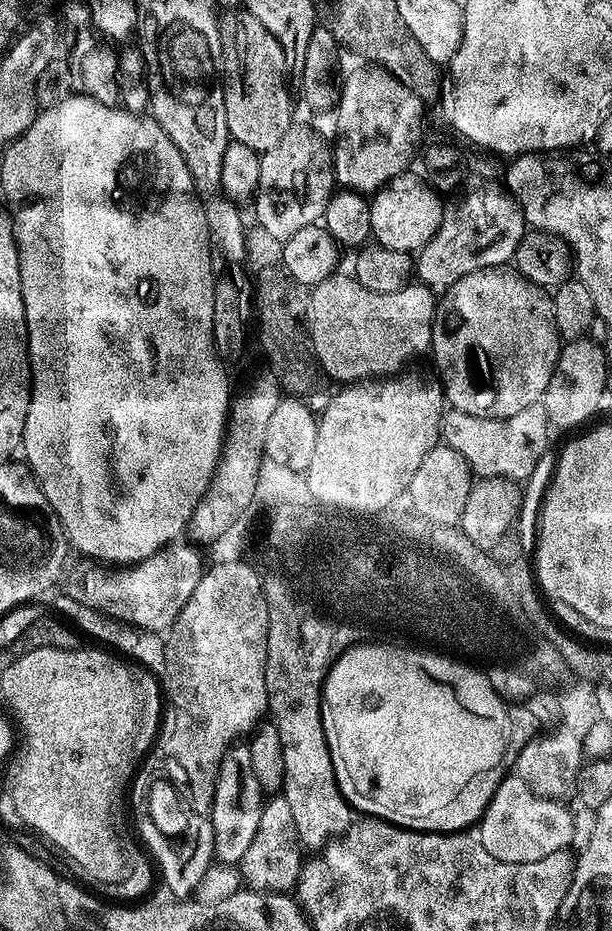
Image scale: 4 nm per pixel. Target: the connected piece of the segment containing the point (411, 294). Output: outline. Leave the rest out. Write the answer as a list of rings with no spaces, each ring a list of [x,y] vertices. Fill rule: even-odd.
[[[335,272],[330,278],[313,285],[308,299],[309,340],[313,355],[319,362],[321,371],[331,381],[356,384],[390,378],[399,375],[413,358],[427,355],[431,351],[433,318],[438,307],[435,293],[421,284],[407,284],[390,293],[368,291],[355,277],[346,274]]]

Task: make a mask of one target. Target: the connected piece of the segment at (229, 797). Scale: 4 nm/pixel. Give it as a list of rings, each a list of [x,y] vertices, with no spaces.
[[[242,742],[235,743],[228,748],[219,764],[214,802],[208,815],[214,830],[215,857],[219,863],[238,864],[243,861],[258,830],[263,809],[264,791],[254,772],[250,747],[245,743],[242,745]]]

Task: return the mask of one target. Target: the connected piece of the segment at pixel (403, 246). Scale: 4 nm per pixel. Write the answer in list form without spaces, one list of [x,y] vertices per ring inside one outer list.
[[[412,175],[395,176],[371,197],[370,222],[372,236],[377,245],[390,250],[416,254],[432,241],[434,234],[439,230],[446,204],[440,201],[443,200],[441,193],[437,192],[427,179]]]

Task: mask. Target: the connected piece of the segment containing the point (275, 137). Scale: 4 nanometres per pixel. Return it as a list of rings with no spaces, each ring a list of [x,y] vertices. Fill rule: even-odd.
[[[228,10],[220,16],[224,55],[224,109],[228,135],[235,143],[263,153],[274,150],[294,127],[292,92],[288,89],[288,56],[278,38],[246,10]]]

